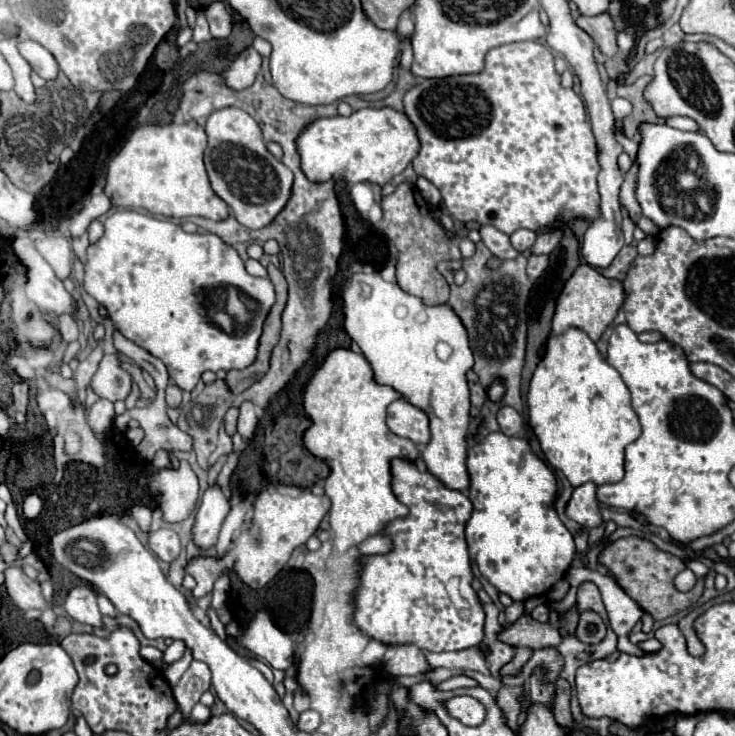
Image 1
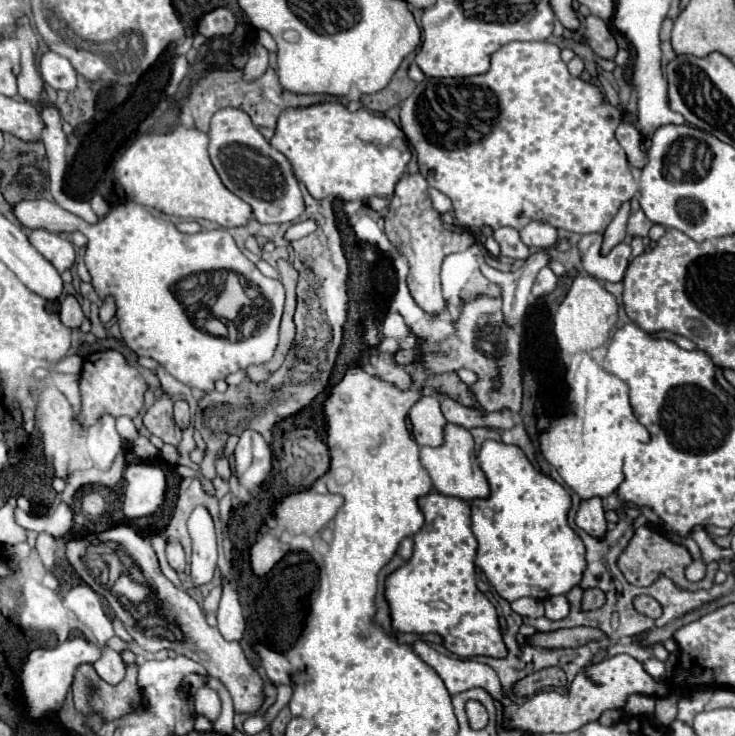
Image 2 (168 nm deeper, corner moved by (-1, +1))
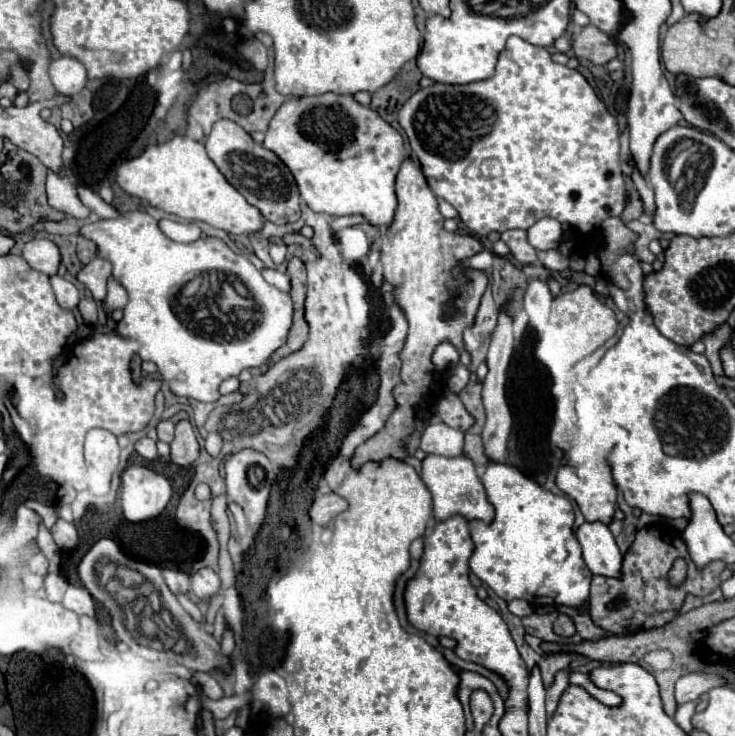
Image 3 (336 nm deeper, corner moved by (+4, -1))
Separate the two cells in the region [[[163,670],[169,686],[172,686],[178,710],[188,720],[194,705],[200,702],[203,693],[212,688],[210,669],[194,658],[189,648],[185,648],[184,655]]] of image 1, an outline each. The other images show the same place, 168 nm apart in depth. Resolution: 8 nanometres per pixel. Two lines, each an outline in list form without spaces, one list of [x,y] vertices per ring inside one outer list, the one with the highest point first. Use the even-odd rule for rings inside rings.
[[[185,648],[184,655],[182,655],[179,660],[175,661],[174,663],[171,663],[171,665],[168,665],[166,669],[163,669],[165,677],[169,682],[169,686],[176,685],[179,679],[181,679],[183,673],[185,673],[185,670],[187,670],[187,668],[189,667],[193,658],[194,657],[190,653],[190,649]]]
[[[193,658],[181,679],[172,686],[173,697],[185,720],[190,718],[194,705],[200,702],[203,693],[211,690],[211,678],[208,665]]]

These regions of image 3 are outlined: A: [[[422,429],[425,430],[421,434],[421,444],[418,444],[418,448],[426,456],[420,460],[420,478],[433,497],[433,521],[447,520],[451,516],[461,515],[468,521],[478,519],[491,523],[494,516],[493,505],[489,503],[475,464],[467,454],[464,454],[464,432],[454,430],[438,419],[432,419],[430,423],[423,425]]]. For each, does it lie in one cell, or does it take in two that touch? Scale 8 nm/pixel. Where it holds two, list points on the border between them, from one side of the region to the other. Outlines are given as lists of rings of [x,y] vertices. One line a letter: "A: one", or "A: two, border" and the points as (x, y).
A: two, border (463, 453), (458, 456), (426, 455)

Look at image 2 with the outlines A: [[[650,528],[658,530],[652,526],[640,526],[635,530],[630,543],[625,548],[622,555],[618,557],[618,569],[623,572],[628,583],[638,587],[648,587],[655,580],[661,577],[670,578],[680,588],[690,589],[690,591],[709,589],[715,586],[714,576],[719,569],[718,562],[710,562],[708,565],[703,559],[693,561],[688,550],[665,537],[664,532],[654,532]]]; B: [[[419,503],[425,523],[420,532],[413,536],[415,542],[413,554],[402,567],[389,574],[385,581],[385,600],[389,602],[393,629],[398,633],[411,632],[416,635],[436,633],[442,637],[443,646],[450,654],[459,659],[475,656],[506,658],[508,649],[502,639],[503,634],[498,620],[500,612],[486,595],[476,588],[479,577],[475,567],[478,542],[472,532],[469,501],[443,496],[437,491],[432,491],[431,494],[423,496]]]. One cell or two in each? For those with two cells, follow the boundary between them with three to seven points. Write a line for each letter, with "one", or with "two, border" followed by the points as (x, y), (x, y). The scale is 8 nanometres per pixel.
A: two, border (692, 560), (684, 571), (684, 575), (690, 581), (701, 579), (706, 573), (707, 565)
B: one

